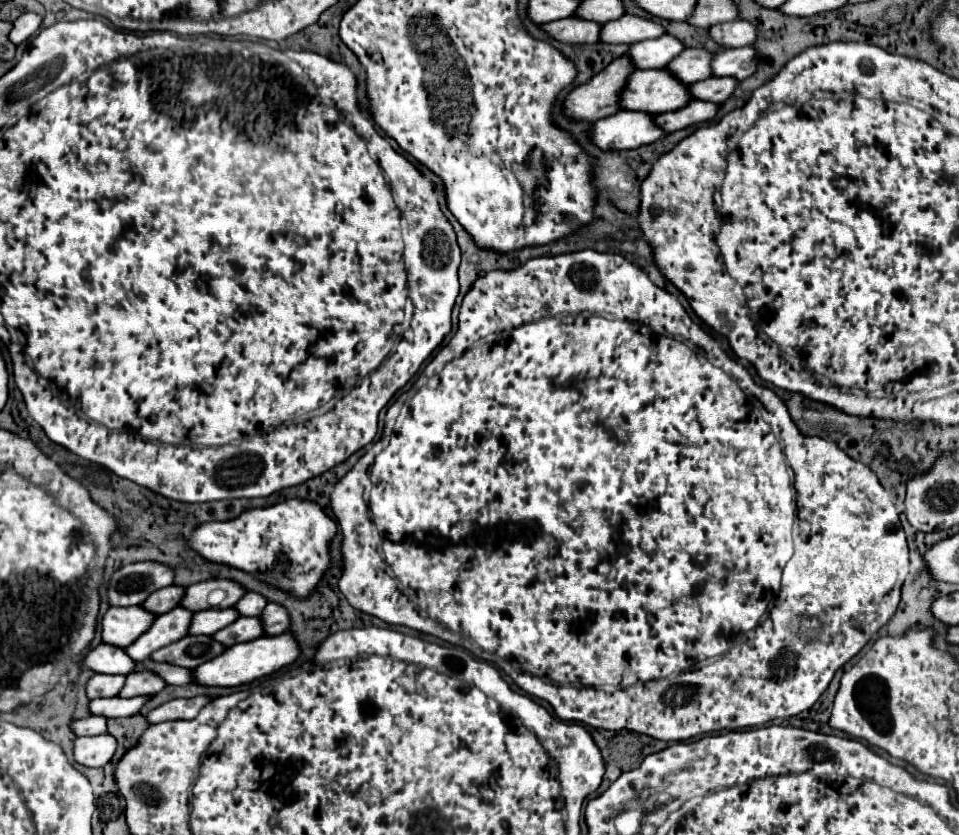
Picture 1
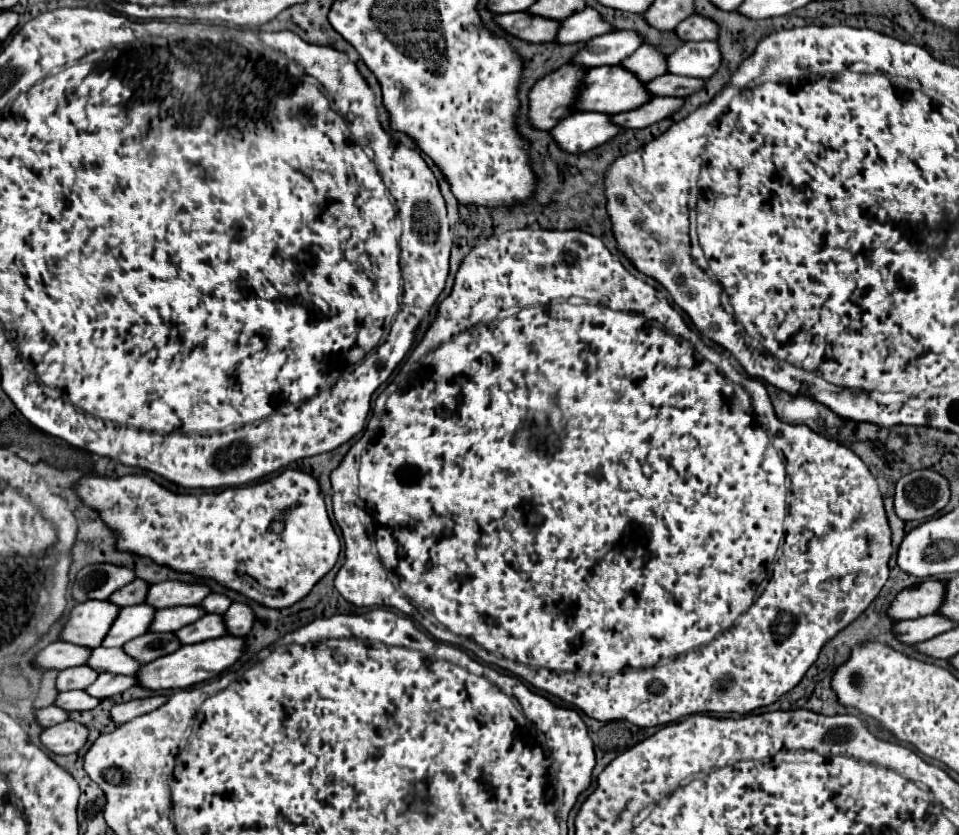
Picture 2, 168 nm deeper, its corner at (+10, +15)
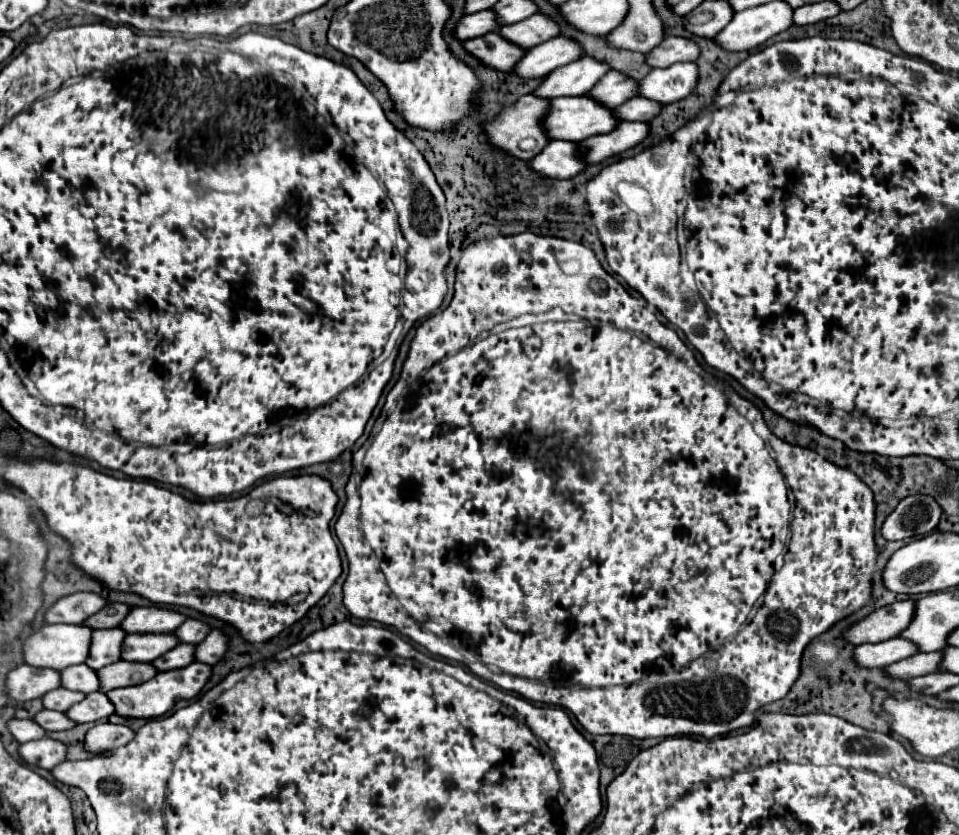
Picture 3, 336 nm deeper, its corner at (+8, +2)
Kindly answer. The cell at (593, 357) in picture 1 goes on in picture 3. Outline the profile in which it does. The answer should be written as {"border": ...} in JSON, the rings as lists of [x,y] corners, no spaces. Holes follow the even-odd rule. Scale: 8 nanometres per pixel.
{"border":[[[523,232],[523,234],[513,234],[513,236],[497,236],[497,238],[491,238],[491,240],[477,240],[477,242],[469,244],[461,252],[461,260],[457,264],[457,280],[455,280],[453,300],[449,302],[449,306],[445,310],[429,316],[417,328],[415,338],[411,340],[409,352],[411,354],[407,354],[407,360],[405,360],[407,366],[403,362],[401,376],[399,376],[397,384],[393,386],[393,390],[388,393],[382,410],[383,417],[386,418],[387,414],[389,414],[389,418],[383,422],[379,434],[373,438],[373,444],[369,446],[369,450],[365,454],[365,460],[363,460],[363,480],[361,480],[361,486],[359,486],[361,508],[359,508],[357,514],[353,514],[353,512],[349,512],[349,506],[345,506],[343,512],[341,512],[341,516],[339,516],[339,520],[337,520],[337,524],[335,524],[337,538],[343,544],[345,556],[347,556],[347,562],[349,562],[349,574],[347,574],[345,584],[343,584],[343,604],[351,612],[351,616],[355,616],[359,620],[375,620],[375,622],[381,622],[385,626],[393,626],[399,634],[403,634],[403,636],[411,638],[413,642],[419,642],[421,646],[425,646],[433,656],[441,656],[445,660],[461,662],[475,676],[479,676],[483,680],[489,680],[491,684],[499,686],[501,690],[517,692],[517,694],[521,694],[523,698],[527,698],[531,702],[561,706],[561,708],[573,712],[575,718],[579,720],[579,724],[587,732],[591,732],[591,734],[621,734],[621,736],[631,736],[631,738],[637,739],[669,738],[669,736],[713,738],[713,736],[729,734],[729,732],[733,732],[737,728],[749,728],[755,722],[755,712],[761,706],[785,698],[787,692],[791,690],[793,682],[799,678],[801,654],[803,654],[805,646],[815,636],[819,636],[827,628],[831,628],[835,622],[839,622],[841,618],[853,614],[855,610],[859,610],[861,606],[865,606],[871,600],[871,576],[877,572],[875,502],[873,502],[871,488],[865,486],[851,470],[839,468],[839,466],[827,462],[817,452],[813,452],[809,448],[793,446],[793,444],[787,444],[787,442],[781,442],[779,438],[775,438],[769,432],[769,428],[765,426],[765,420],[763,420],[761,412],[749,400],[737,396],[737,392],[731,386],[725,384],[721,390],[729,396],[731,404],[735,406],[733,408],[729,404],[727,396],[721,390],[717,390],[715,386],[711,386],[711,384],[705,382],[705,380],[709,380],[713,384],[719,384],[713,376],[709,376],[697,364],[693,352],[681,342],[681,338],[673,330],[669,330],[665,324],[661,324],[655,318],[655,312],[649,306],[641,306],[637,298],[633,298],[611,274],[607,274],[601,268],[601,264],[595,258],[595,254],[593,254],[591,248],[587,248],[583,244],[577,244],[573,240],[563,240],[563,238],[555,238],[555,236],[537,236],[533,232]],[[521,252],[527,252],[529,258],[531,258],[531,262],[525,262],[521,258]],[[655,448],[665,448],[663,452],[667,452],[667,456],[655,456],[655,452],[659,452]],[[789,508],[791,508],[791,542],[789,542],[789,548],[787,548],[787,554],[785,554],[785,564],[783,564],[781,572],[775,572],[773,570],[773,562],[783,552],[785,540],[787,540],[787,534],[789,534]],[[759,596],[763,596],[763,606],[759,608],[759,614],[755,614],[755,618],[735,636],[735,632],[745,624],[745,620],[747,620],[747,616],[749,616],[749,612],[751,612],[751,608],[753,608],[753,604],[757,602]]]}

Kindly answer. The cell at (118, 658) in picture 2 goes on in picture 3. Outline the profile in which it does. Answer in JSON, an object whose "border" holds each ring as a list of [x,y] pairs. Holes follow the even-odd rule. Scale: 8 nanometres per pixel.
{"border":[[[85,664],[69,666],[67,670],[61,670],[61,688],[91,694],[99,690],[99,678],[95,670],[87,670]]]}

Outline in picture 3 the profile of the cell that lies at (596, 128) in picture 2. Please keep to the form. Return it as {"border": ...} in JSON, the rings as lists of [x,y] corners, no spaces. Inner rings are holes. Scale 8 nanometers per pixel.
{"border":[[[549,142],[531,162],[529,166],[543,174],[545,178],[573,178],[585,168],[585,162],[577,154],[577,144],[573,142]]]}

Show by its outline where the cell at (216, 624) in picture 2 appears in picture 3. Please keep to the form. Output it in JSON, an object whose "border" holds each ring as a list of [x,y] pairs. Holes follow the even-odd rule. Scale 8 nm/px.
{"border":[[[179,644],[173,650],[169,650],[167,654],[159,656],[155,662],[151,662],[155,666],[157,672],[167,672],[167,670],[177,670],[177,668],[185,668],[193,662],[193,652],[195,646],[187,646],[187,644]]]}

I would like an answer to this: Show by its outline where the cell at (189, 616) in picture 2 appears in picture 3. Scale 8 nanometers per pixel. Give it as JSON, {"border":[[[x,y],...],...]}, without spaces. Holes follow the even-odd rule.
{"border":[[[127,634],[121,646],[121,660],[153,662],[179,642],[173,634]]]}

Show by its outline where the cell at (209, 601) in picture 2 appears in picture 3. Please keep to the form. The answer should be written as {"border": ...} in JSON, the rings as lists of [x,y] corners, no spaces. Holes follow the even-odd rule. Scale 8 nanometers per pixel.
{"border":[[[185,620],[173,634],[181,644],[199,644],[209,632],[209,626],[199,620]]]}

